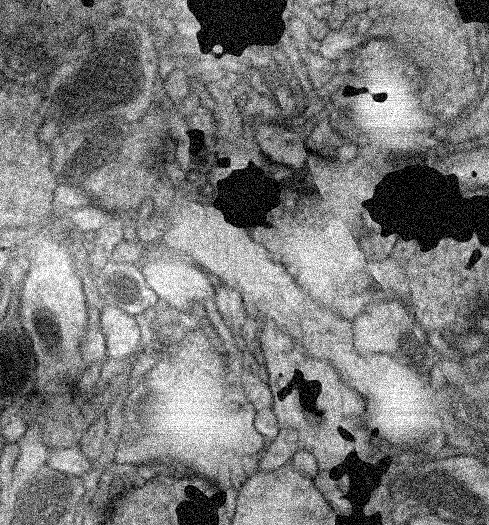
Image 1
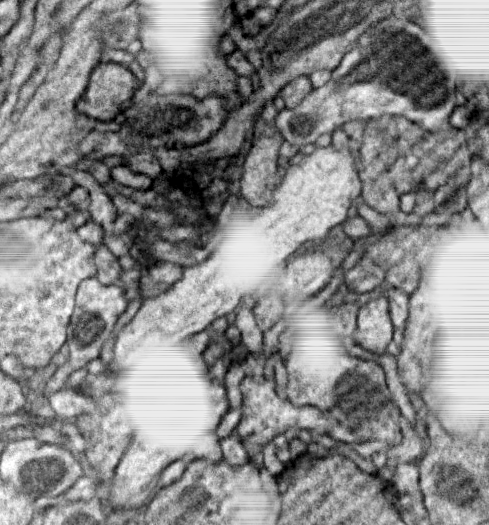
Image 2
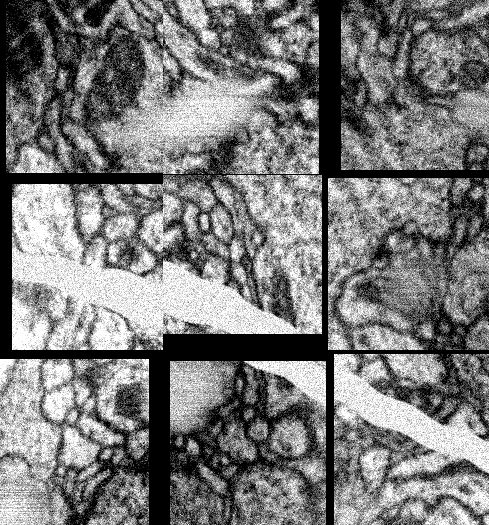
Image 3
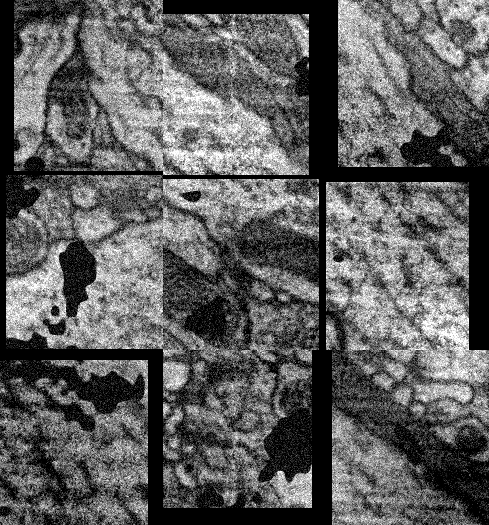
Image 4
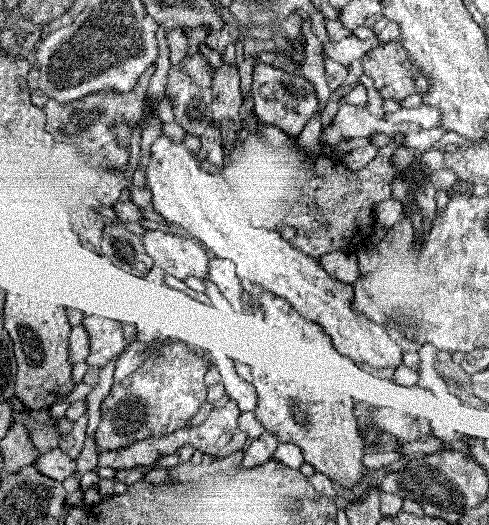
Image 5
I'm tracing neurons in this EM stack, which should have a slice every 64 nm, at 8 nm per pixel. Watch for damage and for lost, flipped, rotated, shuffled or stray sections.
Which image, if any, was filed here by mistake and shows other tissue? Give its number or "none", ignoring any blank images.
4

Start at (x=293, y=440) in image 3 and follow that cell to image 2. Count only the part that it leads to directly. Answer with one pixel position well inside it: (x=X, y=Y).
(x=234, y=453)

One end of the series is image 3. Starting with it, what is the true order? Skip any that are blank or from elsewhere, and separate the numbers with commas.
3, 1, 5, 2

